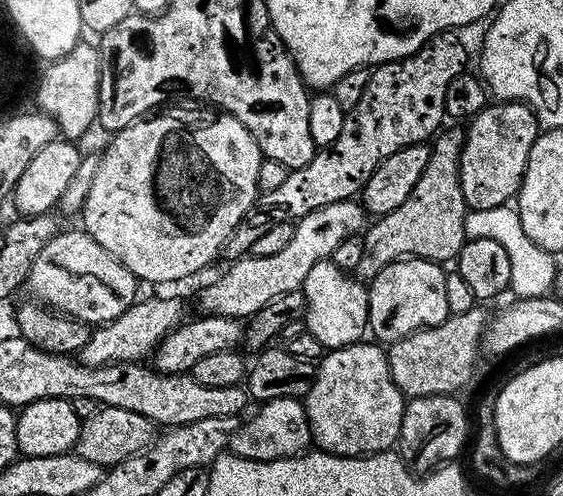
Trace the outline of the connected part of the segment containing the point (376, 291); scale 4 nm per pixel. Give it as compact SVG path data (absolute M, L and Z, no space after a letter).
M405 258L395 263L399 264L383 269L368 289L368 323L371 325L371 332L378 336L376 339L385 346L392 346L401 340L416 337L424 328L440 329L451 317L450 277L445 276L446 269L440 263L416 258Z

